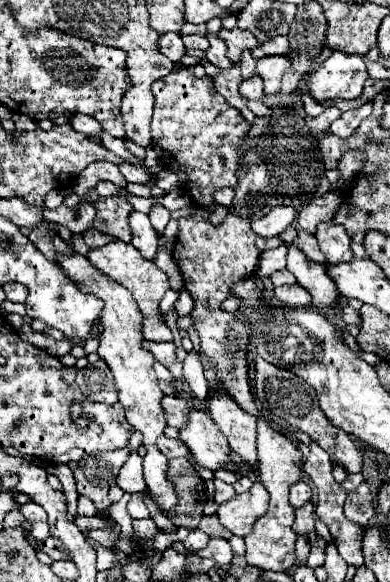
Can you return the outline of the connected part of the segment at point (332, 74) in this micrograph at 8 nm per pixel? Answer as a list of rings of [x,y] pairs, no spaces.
[[[335,50],[313,70],[309,78],[309,90],[311,96],[319,102],[331,98],[353,100],[361,96],[367,78],[369,74],[361,56]]]

